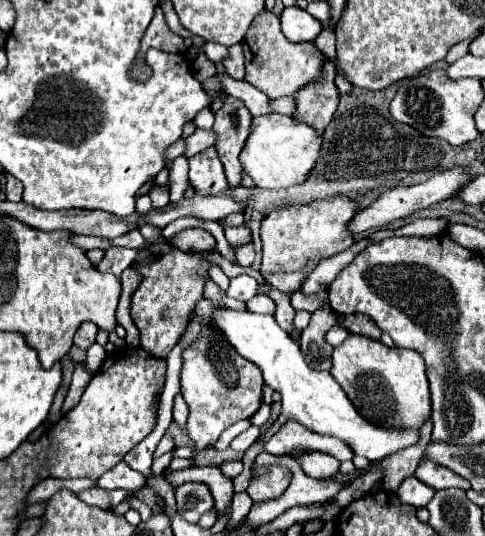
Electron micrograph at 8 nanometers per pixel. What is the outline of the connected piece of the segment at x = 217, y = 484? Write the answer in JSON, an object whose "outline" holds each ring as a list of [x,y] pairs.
{"outline":[[[193,467],[193,469],[183,469],[183,471],[175,471],[167,475],[167,481],[171,485],[181,485],[185,481],[203,481],[211,487],[211,493],[215,497],[215,511],[217,511],[217,519],[221,519],[227,511],[227,507],[231,505],[231,497],[233,497],[233,485],[231,479],[225,477],[219,467]]]}

